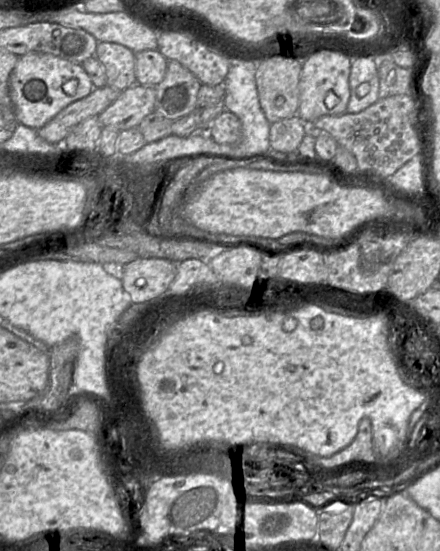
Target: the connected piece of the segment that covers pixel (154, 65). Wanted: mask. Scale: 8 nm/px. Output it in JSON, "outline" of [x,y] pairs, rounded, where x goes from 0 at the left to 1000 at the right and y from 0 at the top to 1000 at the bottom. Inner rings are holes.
{"outline":[[[332,89],[307,96],[309,151],[355,156],[373,142],[382,109],[359,89]]]}

